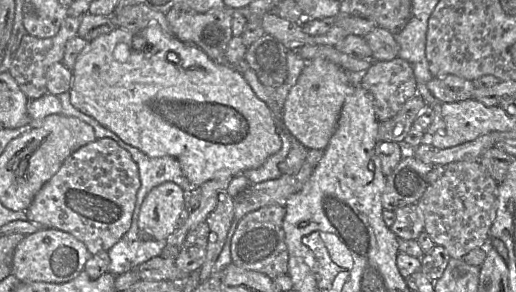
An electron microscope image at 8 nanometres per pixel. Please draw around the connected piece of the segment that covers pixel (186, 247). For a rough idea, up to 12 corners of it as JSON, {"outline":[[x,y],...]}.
{"outline":[[209,227],[187,234],[175,266],[185,275],[205,262]]}

